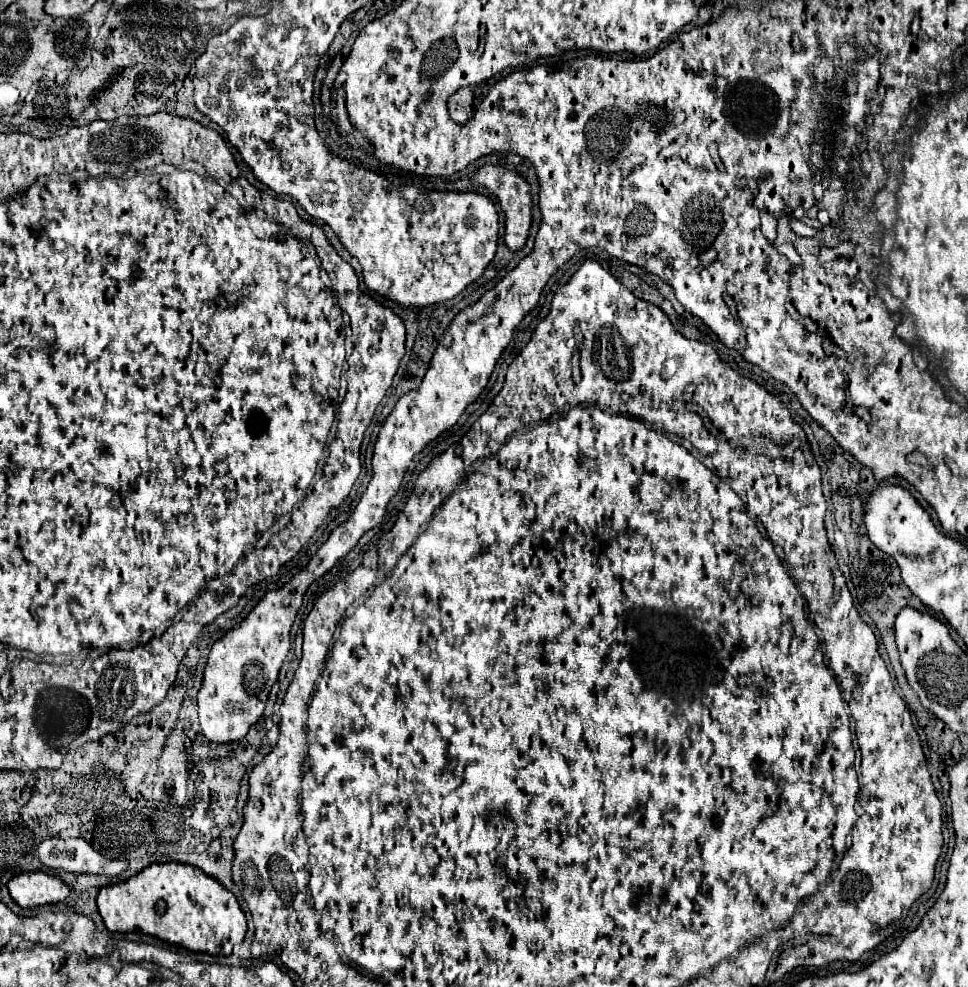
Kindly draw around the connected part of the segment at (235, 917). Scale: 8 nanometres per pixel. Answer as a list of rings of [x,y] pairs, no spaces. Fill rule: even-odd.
[[[157,863],[129,881],[103,887],[97,895],[97,909],[113,933],[141,931],[165,943],[211,955],[231,955],[247,931],[247,919],[235,895],[201,869],[181,863]]]

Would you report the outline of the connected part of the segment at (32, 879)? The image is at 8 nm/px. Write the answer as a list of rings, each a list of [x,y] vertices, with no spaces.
[[[43,871],[15,875],[7,883],[7,889],[13,901],[19,907],[27,907],[27,909],[41,907],[41,905],[53,905],[69,897],[69,887],[59,877],[43,873]]]

